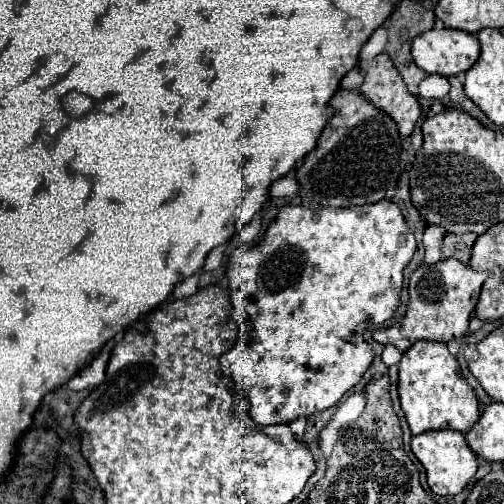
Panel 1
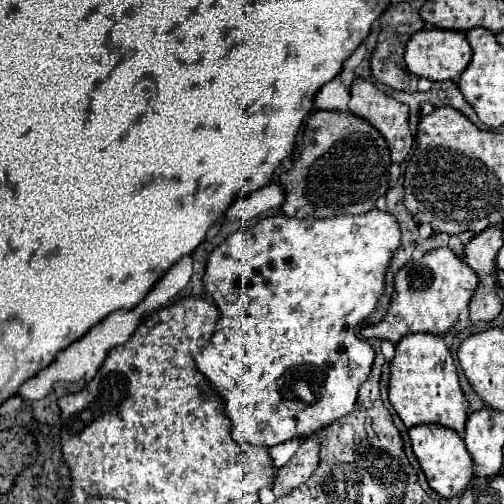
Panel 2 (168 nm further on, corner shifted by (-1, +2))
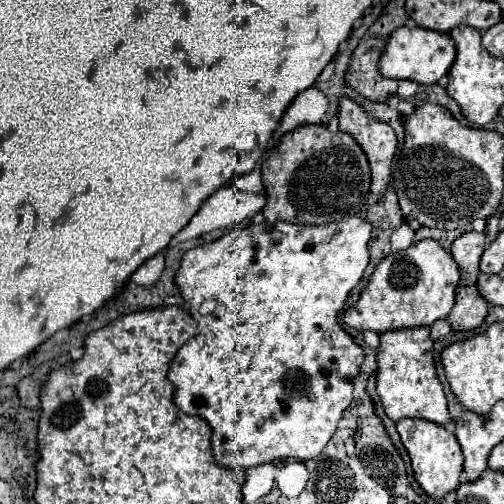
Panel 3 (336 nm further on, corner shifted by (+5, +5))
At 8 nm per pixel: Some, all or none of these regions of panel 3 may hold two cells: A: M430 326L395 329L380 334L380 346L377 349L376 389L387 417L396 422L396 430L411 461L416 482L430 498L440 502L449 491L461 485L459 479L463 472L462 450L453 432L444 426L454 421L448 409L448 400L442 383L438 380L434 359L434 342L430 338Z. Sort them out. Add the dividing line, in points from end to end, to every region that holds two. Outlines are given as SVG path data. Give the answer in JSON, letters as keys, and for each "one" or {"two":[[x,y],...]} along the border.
{"A":{"two":[[396,422],[404,417],[418,417],[425,418],[443,427]]}}

